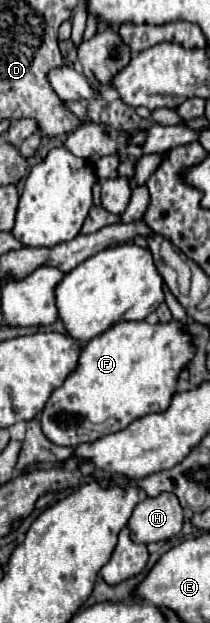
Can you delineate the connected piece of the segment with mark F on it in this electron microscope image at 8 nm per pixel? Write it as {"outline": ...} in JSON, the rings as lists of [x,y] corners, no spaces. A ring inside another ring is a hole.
{"outline":[[[172,320],[168,324],[148,324],[148,322],[118,322],[110,330],[92,338],[80,352],[76,368],[66,376],[64,384],[52,392],[50,400],[42,410],[42,432],[58,446],[76,448],[84,442],[96,442],[98,438],[124,430],[136,418],[150,412],[162,412],[170,406],[172,394],[176,392],[176,380],[180,370],[192,360],[194,344],[186,332],[182,332],[180,322]]]}

